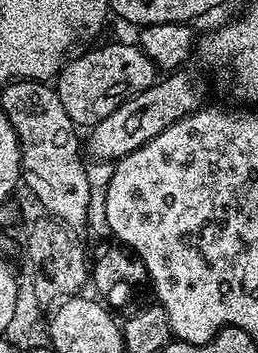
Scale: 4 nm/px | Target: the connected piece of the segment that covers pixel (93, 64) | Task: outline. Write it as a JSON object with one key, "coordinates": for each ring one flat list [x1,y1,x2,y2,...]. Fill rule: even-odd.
{"coordinates":[[106,43,75,54,56,76,56,90,65,112,78,129,91,129,130,98,144,93,156,82,154,62,137,45]]}

